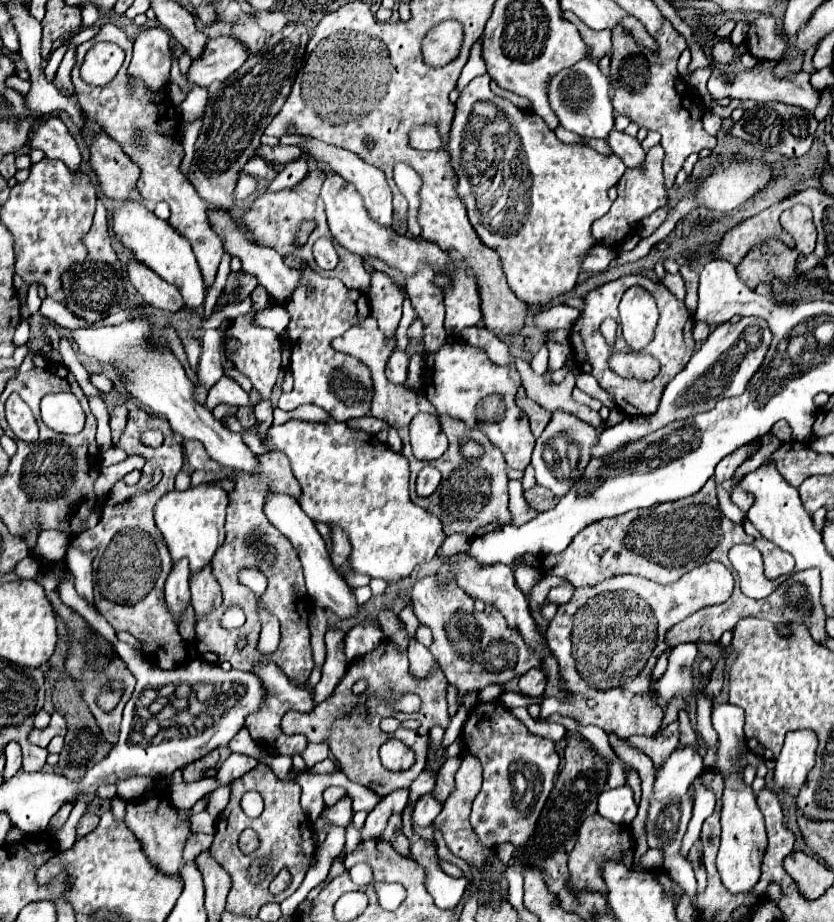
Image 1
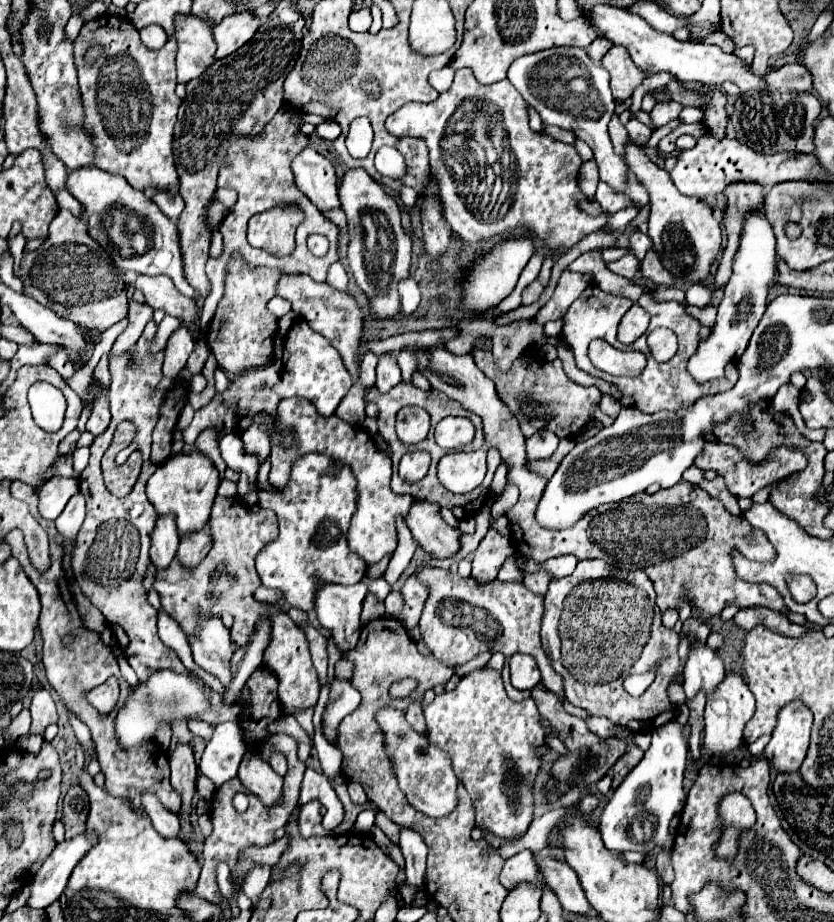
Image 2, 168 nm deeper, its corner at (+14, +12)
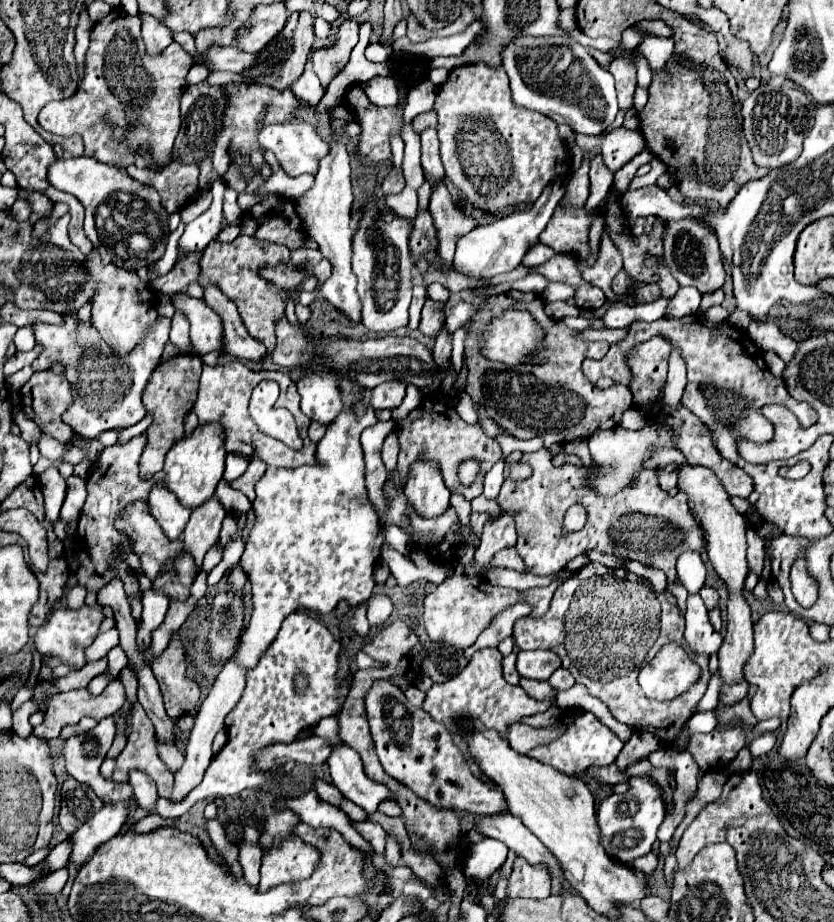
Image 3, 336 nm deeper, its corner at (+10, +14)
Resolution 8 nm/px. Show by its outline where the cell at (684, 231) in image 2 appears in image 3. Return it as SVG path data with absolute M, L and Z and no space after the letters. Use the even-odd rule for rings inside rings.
M680 220L680 222L666 222L666 240L664 240L664 262L672 276L678 280L680 286L694 286L700 290L700 294L712 294L718 288L722 288L726 272L722 266L722 256L718 248L716 236L704 228L698 226L696 220Z

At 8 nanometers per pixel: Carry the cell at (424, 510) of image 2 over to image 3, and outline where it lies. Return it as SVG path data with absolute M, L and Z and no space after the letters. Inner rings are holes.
M418 460L410 466L404 494L422 516L440 516L450 506L450 490L436 462Z

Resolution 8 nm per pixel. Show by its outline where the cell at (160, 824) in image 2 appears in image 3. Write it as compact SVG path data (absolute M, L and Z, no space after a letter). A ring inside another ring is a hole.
M130 770L128 784L134 790L134 798L136 798L138 806L146 808L146 810L152 810L158 794L156 794L156 784L150 780L150 776L146 776L140 770Z

